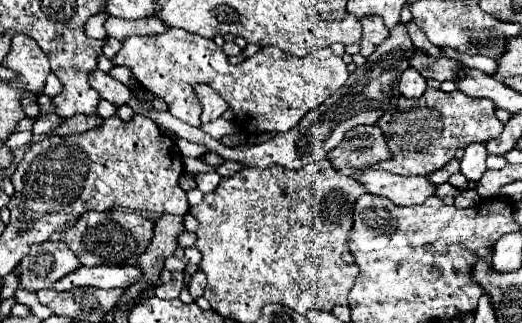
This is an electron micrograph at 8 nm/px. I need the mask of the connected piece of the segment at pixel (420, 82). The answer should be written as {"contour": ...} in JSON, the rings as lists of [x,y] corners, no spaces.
{"contour":[[[407,69],[401,73],[399,79],[399,91],[403,97],[421,97],[427,89],[427,81],[423,75],[419,75],[415,69]]]}

